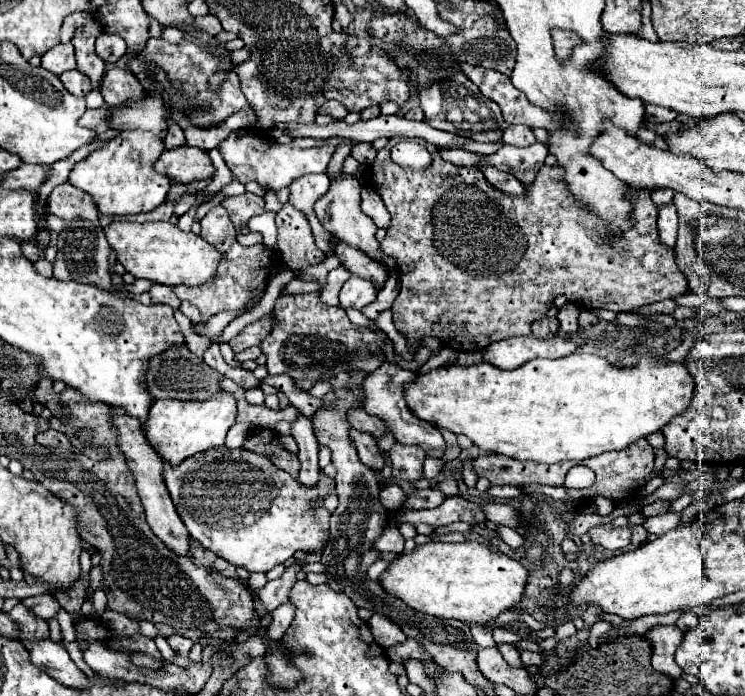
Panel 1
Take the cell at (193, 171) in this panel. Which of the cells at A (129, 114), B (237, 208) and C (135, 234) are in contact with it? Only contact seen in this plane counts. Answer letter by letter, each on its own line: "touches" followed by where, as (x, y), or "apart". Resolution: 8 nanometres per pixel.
A: touches (157, 171)
B: apart
C: apart

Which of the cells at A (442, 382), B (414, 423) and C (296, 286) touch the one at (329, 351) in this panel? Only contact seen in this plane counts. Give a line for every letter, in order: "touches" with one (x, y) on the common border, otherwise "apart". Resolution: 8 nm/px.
A: apart
B: touches (376, 369)
C: touches (299, 293)

